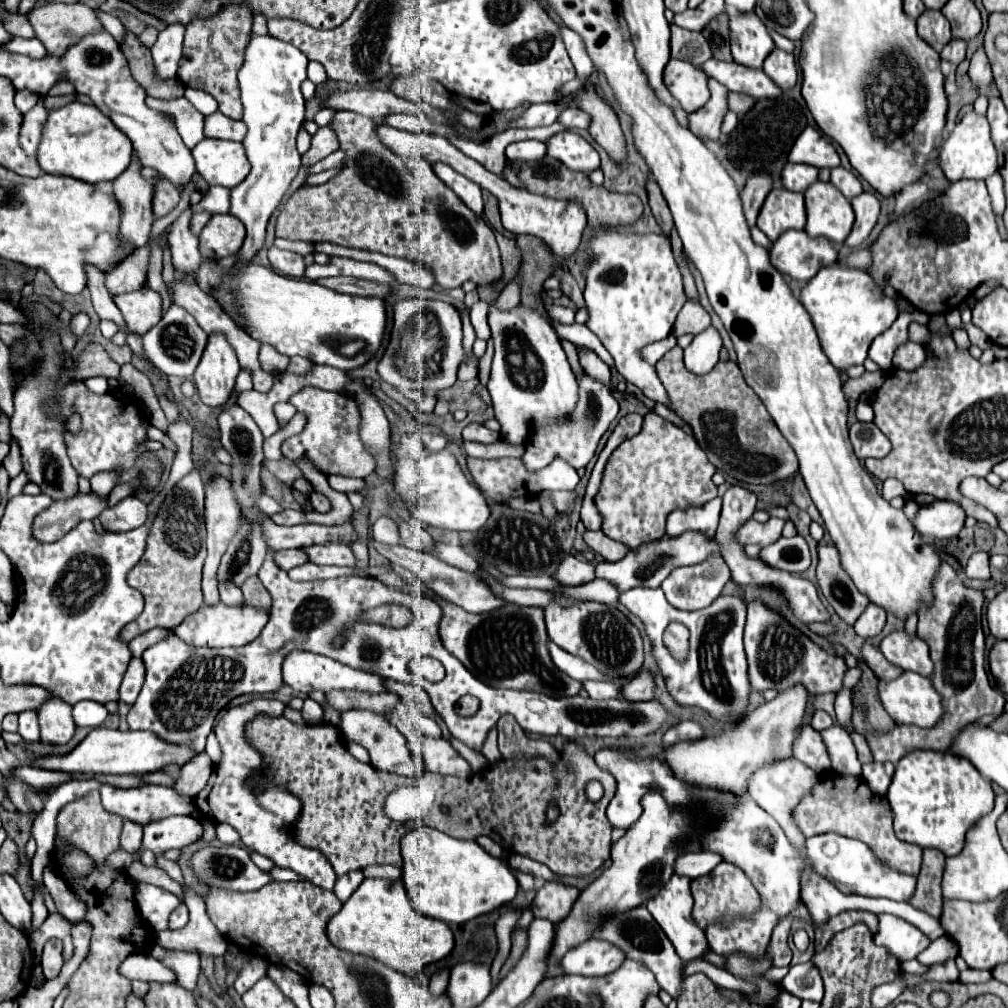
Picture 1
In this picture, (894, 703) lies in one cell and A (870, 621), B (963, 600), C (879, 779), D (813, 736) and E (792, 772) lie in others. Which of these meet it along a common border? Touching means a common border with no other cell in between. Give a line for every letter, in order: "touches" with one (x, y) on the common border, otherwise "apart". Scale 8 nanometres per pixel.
A: apart
B: touches (942, 716)
C: apart
D: apart
E: apart

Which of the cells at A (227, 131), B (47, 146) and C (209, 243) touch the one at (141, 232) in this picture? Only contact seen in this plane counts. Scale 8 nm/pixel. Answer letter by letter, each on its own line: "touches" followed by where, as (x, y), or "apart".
A: apart
B: touches (121, 173)
C: apart

